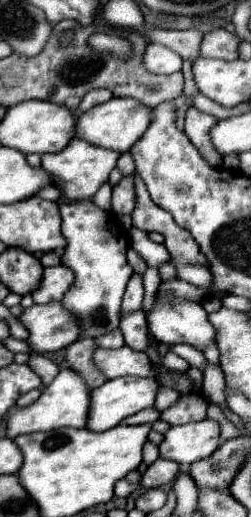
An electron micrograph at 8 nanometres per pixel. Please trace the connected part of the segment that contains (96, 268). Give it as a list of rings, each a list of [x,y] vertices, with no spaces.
[[[89,199],[79,201],[77,205],[59,205],[59,211],[63,217],[63,235],[67,239],[65,255],[61,257],[61,261],[75,273],[73,289],[65,293],[63,307],[79,321],[79,339],[95,339],[119,327],[121,299],[125,285],[133,275],[133,269],[127,263],[129,237],[121,237],[119,225],[115,221],[109,221],[109,217]]]

